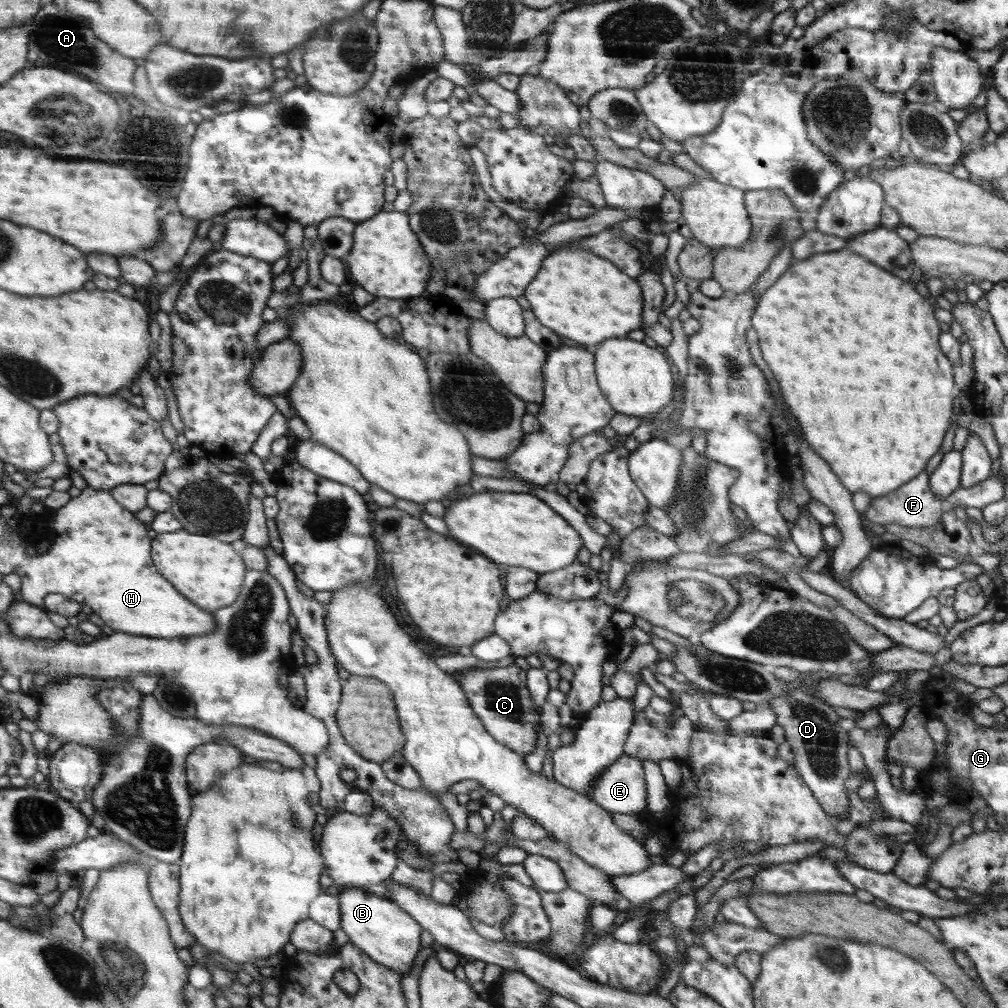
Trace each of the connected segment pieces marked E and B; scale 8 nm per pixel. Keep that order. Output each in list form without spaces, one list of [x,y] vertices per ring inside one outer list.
[[[622,755],[599,775],[586,796],[612,814],[645,810],[648,805],[648,785],[642,760]]]
[[[342,888],[336,898],[341,906],[341,928],[349,936],[350,943],[398,974],[413,970],[414,960],[420,950],[420,926],[414,916],[378,889]]]

